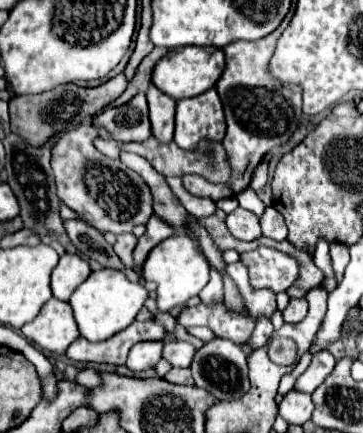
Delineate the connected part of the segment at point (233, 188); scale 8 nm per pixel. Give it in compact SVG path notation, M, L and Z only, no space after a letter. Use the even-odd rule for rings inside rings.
M288 19L274 33L270 33L260 41L238 41L238 43L230 43L230 47L224 49L226 71L222 79L216 83L216 91L224 103L224 113L226 113L228 129L222 145L228 151L228 159L232 165L232 179L224 185L212 185L198 175L184 175L182 177L184 187L192 195L208 197L212 201L224 197L236 197L250 185L252 173L256 165L264 159L264 155L270 153L274 147L284 145L298 129L302 121L302 89L298 85L272 79L268 69L268 63L276 49L276 41L280 33L286 29L286 23ZM288 99L290 99L290 109L288 109Z

